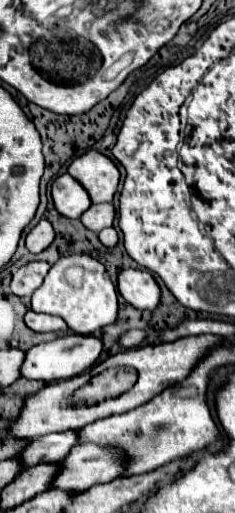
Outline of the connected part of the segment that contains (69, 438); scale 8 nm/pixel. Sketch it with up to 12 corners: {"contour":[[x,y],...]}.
{"contour":[[77,429],[33,439],[25,467],[59,463],[79,443]]}

